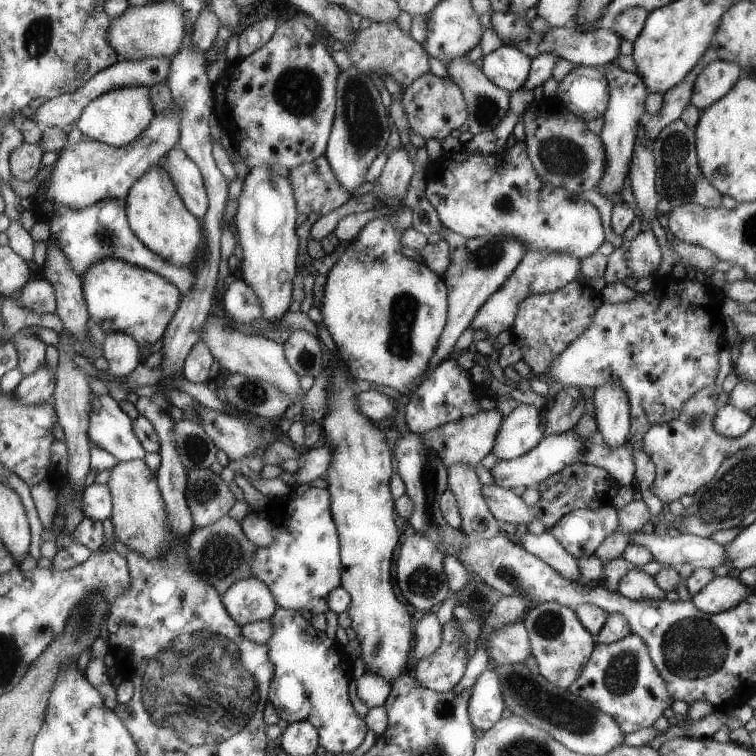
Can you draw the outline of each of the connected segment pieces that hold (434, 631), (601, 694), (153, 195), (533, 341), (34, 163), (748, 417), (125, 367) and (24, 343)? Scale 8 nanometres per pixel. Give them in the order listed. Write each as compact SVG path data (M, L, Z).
M436 609L425 612L418 617L416 623L415 649L413 650L413 666L416 662L430 656L441 643L443 626L436 619Z
M631 632L613 643L595 643L581 675L567 689L611 716L619 723L624 734L630 734L652 726L656 718L660 718L660 714L672 704L673 696L656 667L647 643L640 635Z
M158 162L150 167L130 187L127 204L127 219L131 229L138 235L140 242L144 243L152 252L159 254L164 260L170 261L174 266L192 264L198 256L202 246L202 228L196 215L192 216L186 203L176 190L168 171Z
M583 280L570 281L551 293L530 295L519 302L518 316L514 328L510 330L513 334L512 343L518 345L522 360L535 375L548 374L556 358L560 358L567 346L588 330L602 304L601 291L594 290Z
M24 142L14 149L10 157L12 175L17 179L29 181L36 178L43 169L45 150L41 144Z
M726 404L715 414L714 427L718 434L726 438L738 438L746 434L754 424L752 412L744 412Z
M121 331L112 333L107 338L103 349L105 357L110 360L110 368L107 373L124 378L130 374L142 362L140 346L132 335L127 335Z
M18 332L8 341L14 341L18 345L21 358L19 369L24 377L37 373L46 365L48 344L40 338L26 332Z

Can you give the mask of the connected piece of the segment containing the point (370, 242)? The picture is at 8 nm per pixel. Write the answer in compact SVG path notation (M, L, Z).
M393 211L389 216L373 218L365 224L363 229L359 232L359 235L354 241L351 241L346 252L344 252L340 258L336 261L334 266L330 269L326 275L327 281L324 286L324 290L318 296L322 296L321 306L318 307L322 314L323 324L326 325L328 332L330 332L337 350L341 354L341 358L350 373L354 378L360 378L360 380L368 380L373 384L382 384L384 386L390 386L394 390L398 390L400 393L404 393L411 383L420 377L428 368L431 358L435 354L435 350L440 346L440 340L442 338L443 330L447 326L448 322L448 303L450 291L446 290L447 285L442 282L440 276L436 276L435 271L431 269L426 263L421 263L410 259L410 257L402 256L402 246L400 244L400 234L403 231L396 230L392 224L390 224L390 216L395 214Z

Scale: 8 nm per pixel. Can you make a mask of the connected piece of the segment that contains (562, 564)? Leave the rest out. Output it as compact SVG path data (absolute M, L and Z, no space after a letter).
M549 530L540 535L533 535L532 532L526 531L525 535L520 538L520 544L524 547L524 550L543 559L544 562L554 567L565 577L573 581L582 581L577 558L564 550L564 547Z

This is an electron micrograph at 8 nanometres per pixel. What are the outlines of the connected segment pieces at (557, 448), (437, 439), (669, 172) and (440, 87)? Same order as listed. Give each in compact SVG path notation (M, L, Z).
M572 429L557 435L544 437L532 450L522 456L510 459L499 460L491 470L493 482L505 489L522 489L537 485L540 481L547 479L554 473L560 472L564 465L572 463L584 463L594 465L610 473L620 484L628 486L634 480L634 457L627 445L611 449L599 443L597 438L594 442L588 442L578 429Z
M482 409L479 413L469 417L447 422L442 426L429 430L418 435L423 439L423 445L432 449L439 455L446 465L447 470L458 463L468 463L474 467L481 463L485 455L491 452L495 445L495 436L499 432L499 426L502 425L504 416L497 409Z
M682 119L667 124L653 142L653 153L657 171L655 187L661 199L674 204L696 203L703 207L722 206L722 194L703 175L698 164L697 151L694 145L695 131L690 130Z
M428 71L408 85L401 97L410 131L426 140L442 140L449 134L457 134L460 126L467 122L467 102L460 87L450 77L438 77Z

